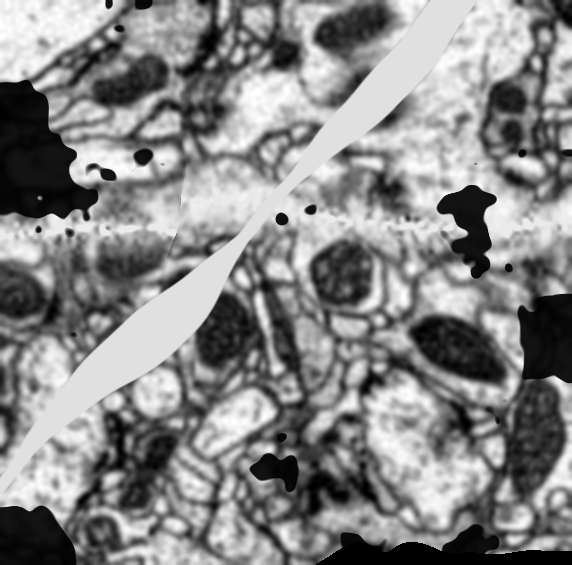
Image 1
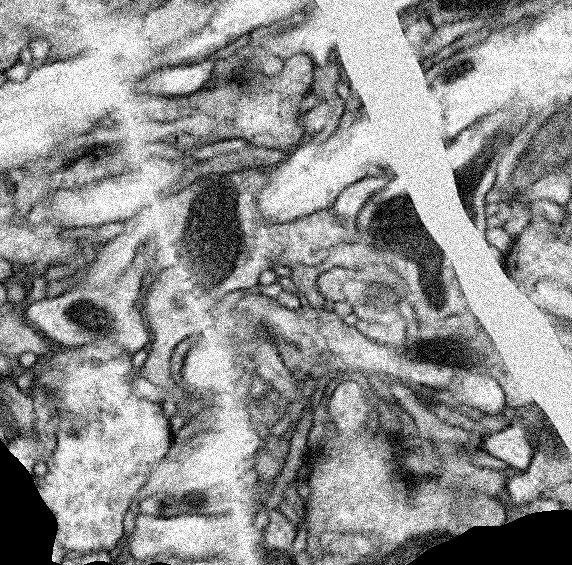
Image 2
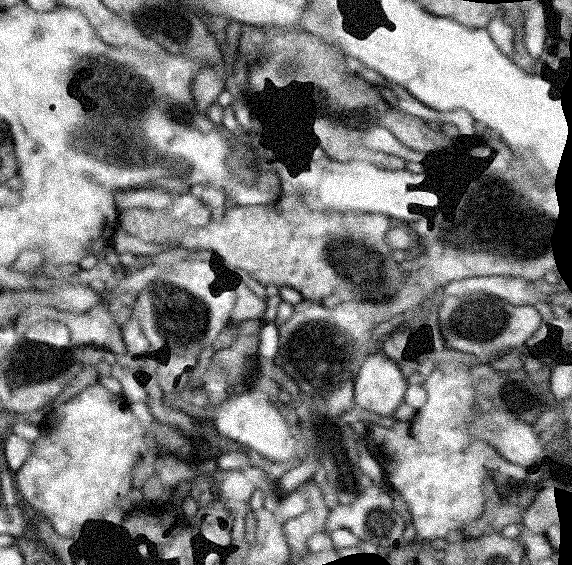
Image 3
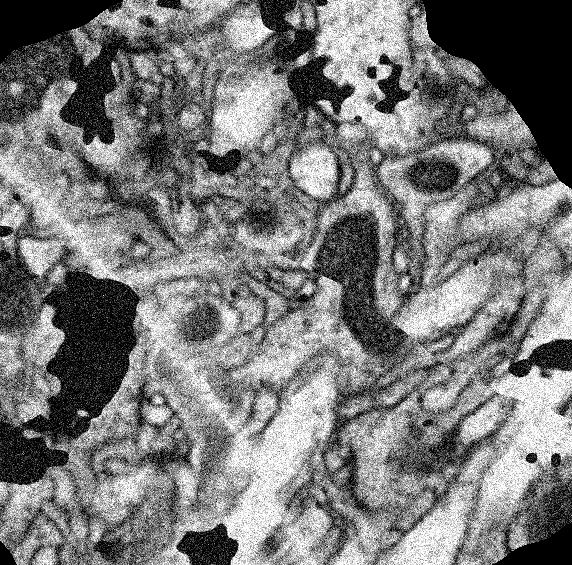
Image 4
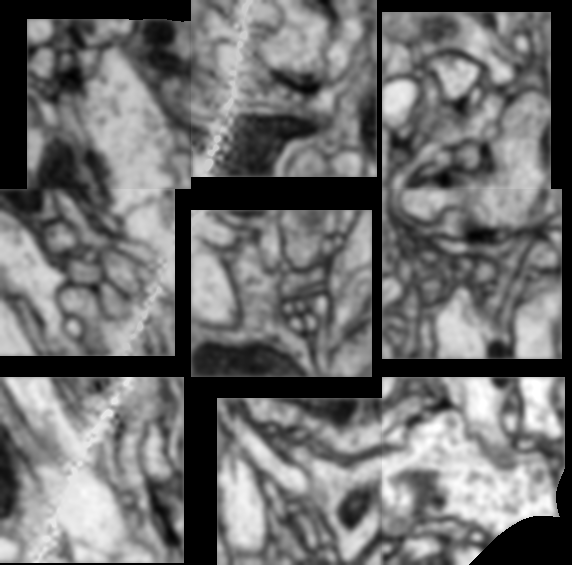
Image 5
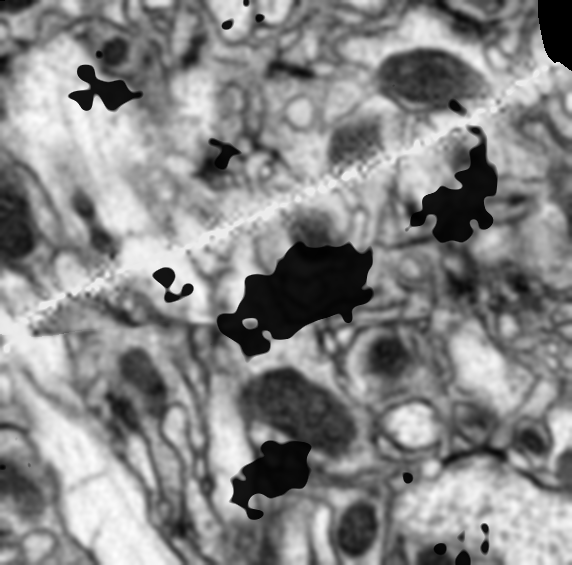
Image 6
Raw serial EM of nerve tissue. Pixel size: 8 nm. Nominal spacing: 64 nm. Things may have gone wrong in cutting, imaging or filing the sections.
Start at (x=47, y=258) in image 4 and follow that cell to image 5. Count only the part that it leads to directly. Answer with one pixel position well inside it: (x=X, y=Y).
(x=458, y=76)

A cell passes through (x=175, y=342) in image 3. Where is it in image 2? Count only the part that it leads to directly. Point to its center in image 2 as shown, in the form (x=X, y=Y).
(x=375, y=303)

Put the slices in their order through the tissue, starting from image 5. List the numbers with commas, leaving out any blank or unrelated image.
5, 2, 4, 6, 1, 3

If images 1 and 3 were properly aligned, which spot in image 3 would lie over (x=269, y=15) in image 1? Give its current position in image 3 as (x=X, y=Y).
(x=198, y=78)

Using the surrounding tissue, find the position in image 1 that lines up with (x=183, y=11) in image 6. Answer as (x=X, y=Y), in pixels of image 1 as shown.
(x=556, y=169)

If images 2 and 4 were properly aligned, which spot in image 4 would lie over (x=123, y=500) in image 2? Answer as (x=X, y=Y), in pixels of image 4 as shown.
(x=324, y=25)

